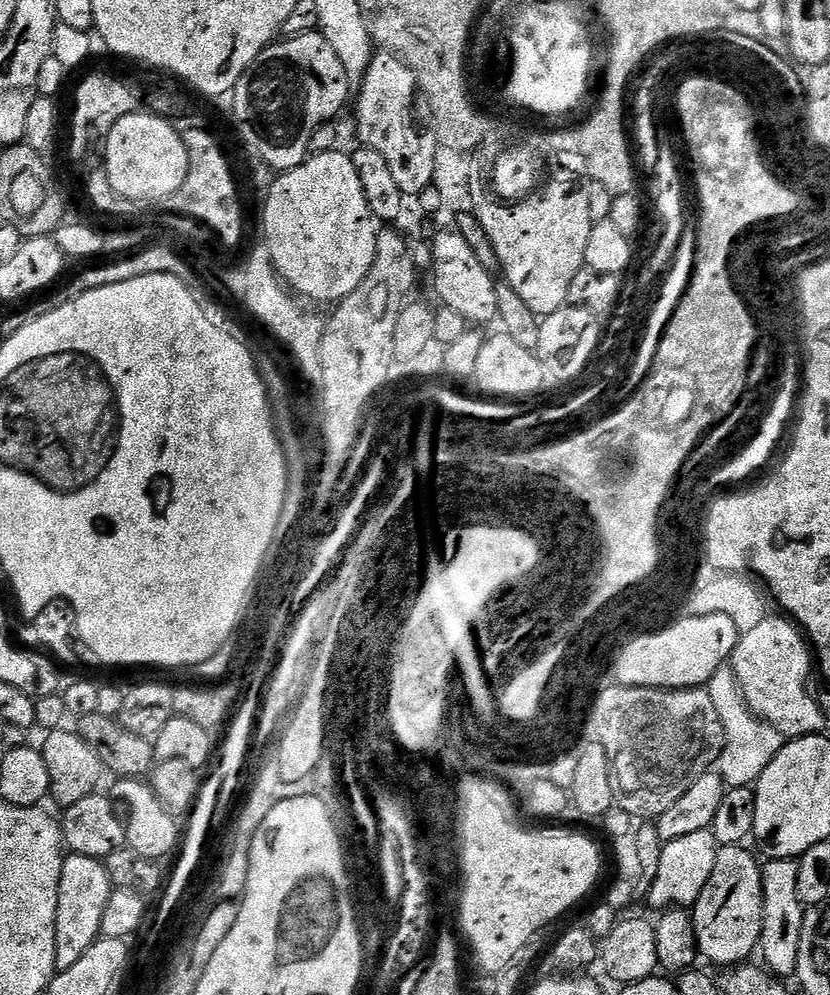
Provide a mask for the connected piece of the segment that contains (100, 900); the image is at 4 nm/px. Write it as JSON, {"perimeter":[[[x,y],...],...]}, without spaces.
{"perimeter":[[[69,853],[59,879],[58,916],[55,918],[55,966],[57,972],[70,970],[86,950],[99,939],[102,917],[109,906],[114,885],[107,865],[86,855]]]}

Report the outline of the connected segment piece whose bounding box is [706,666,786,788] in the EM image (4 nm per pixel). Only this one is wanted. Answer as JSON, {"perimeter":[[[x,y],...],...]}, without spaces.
{"perimeter":[[[725,666],[719,668],[708,680],[706,685],[712,703],[714,703],[715,710],[718,711],[719,717],[723,724],[724,746],[723,752],[718,761],[718,772],[724,779],[727,787],[740,788],[751,787],[755,785],[760,779],[761,774],[766,770],[766,766],[774,760],[774,758],[781,752],[786,740],[776,728],[770,726],[759,716],[753,715],[748,709],[748,704],[744,700],[740,688],[737,686],[736,673],[731,667]]]}

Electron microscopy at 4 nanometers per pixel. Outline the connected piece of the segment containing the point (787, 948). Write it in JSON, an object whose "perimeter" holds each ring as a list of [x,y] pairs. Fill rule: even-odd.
{"perimeter":[[[768,860],[762,868],[762,934],[758,945],[759,955],[764,955],[763,963],[769,972],[781,978],[796,975],[798,942],[802,933],[804,903],[798,898],[798,864],[796,860]]]}

